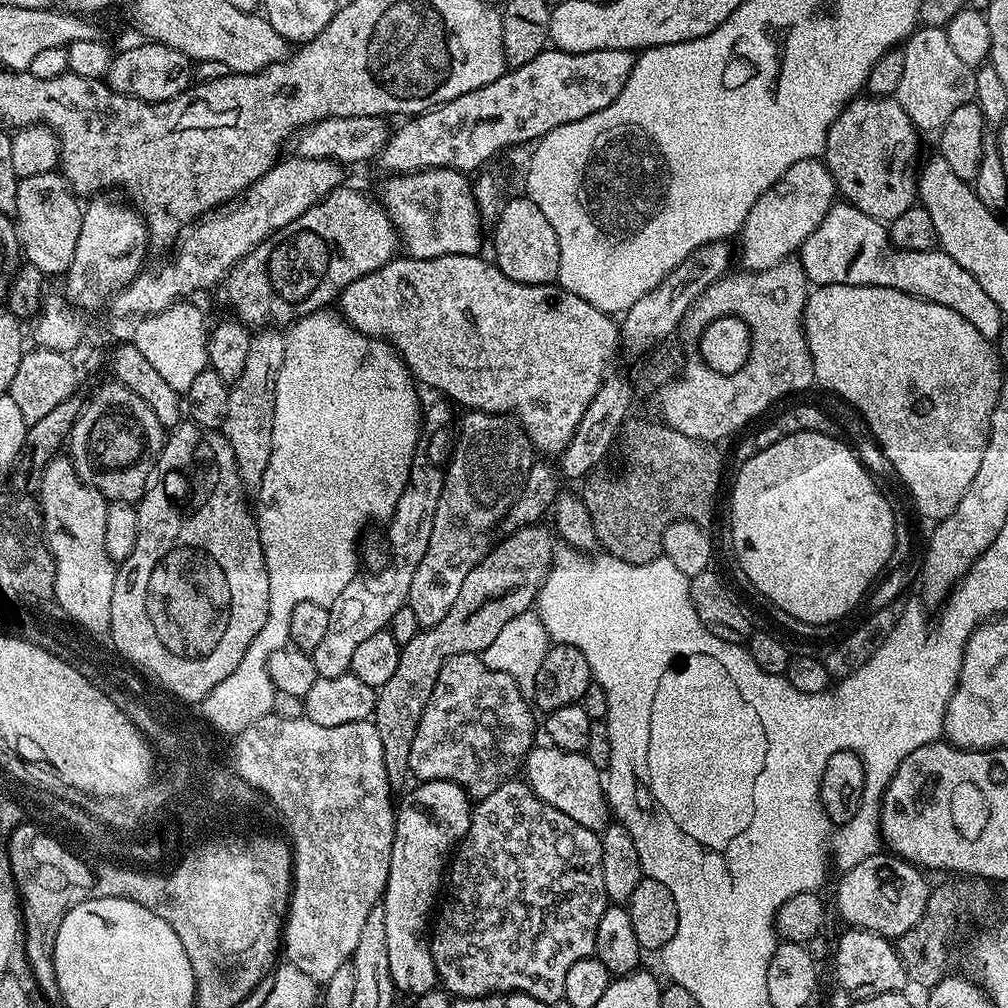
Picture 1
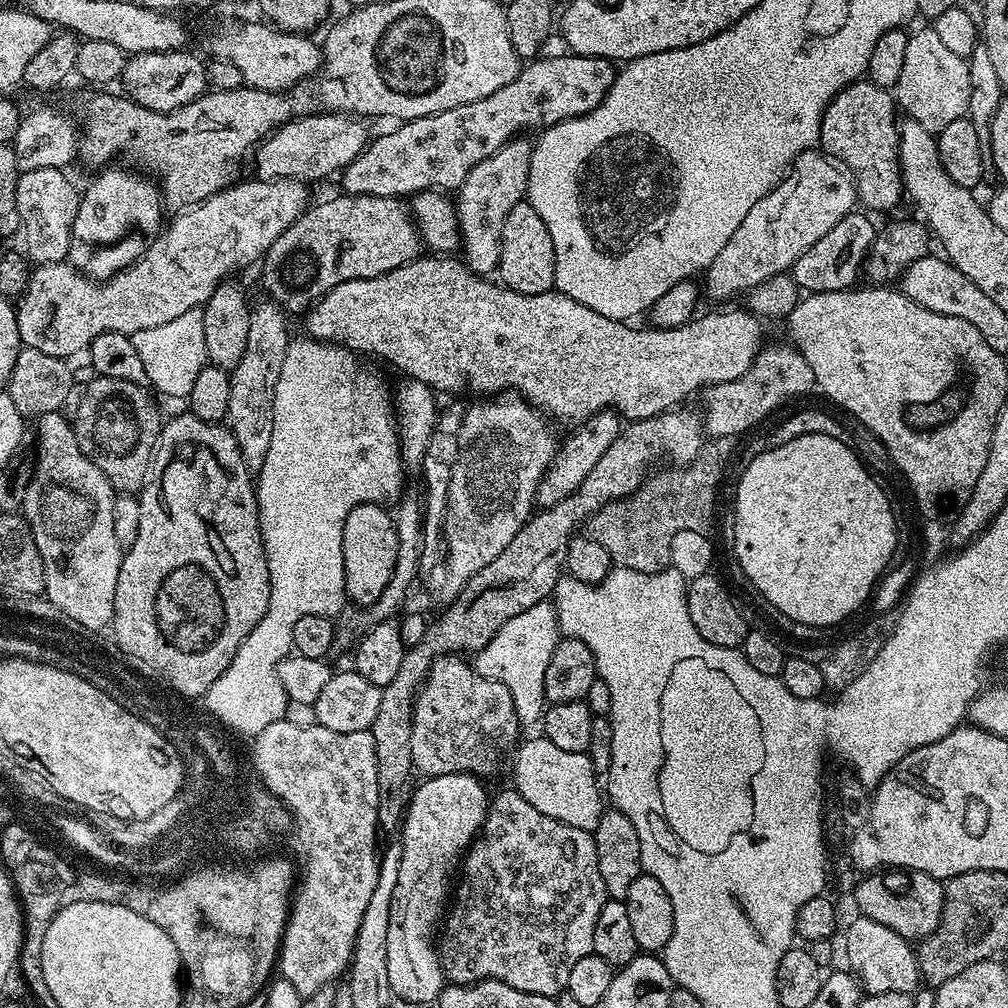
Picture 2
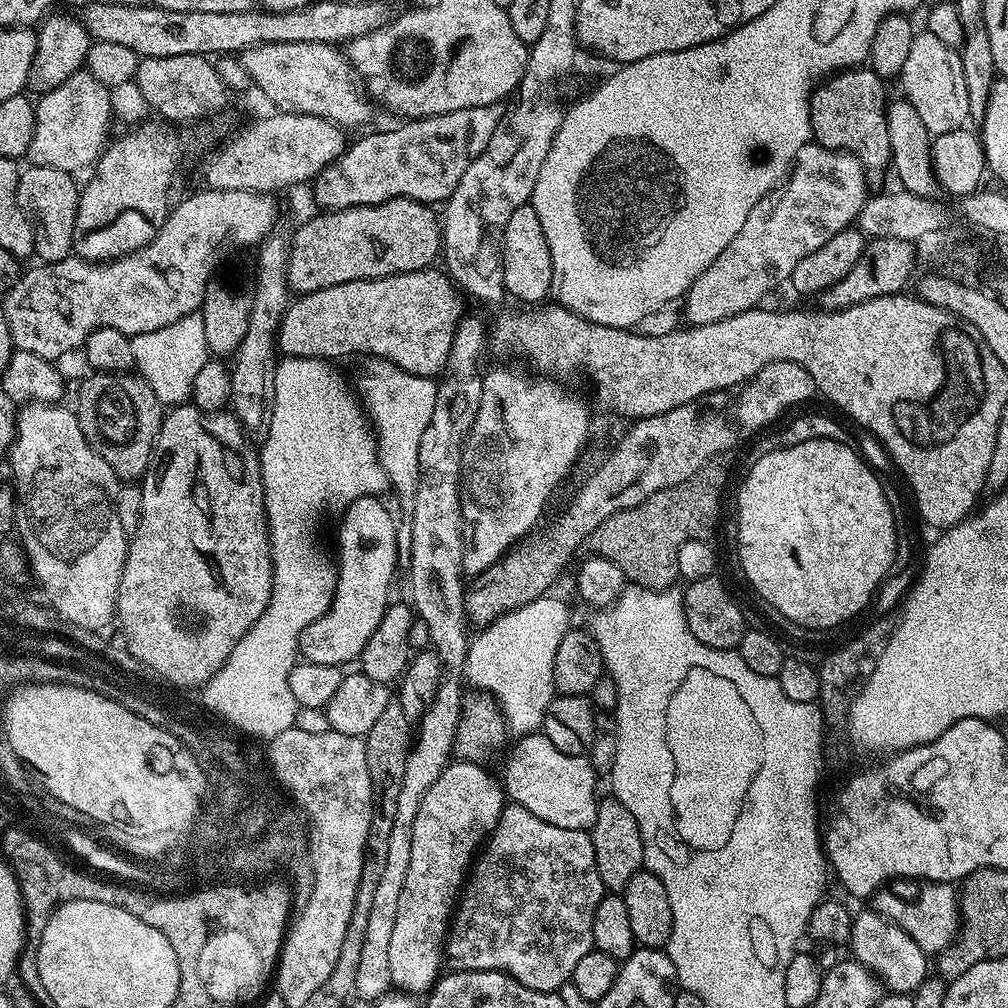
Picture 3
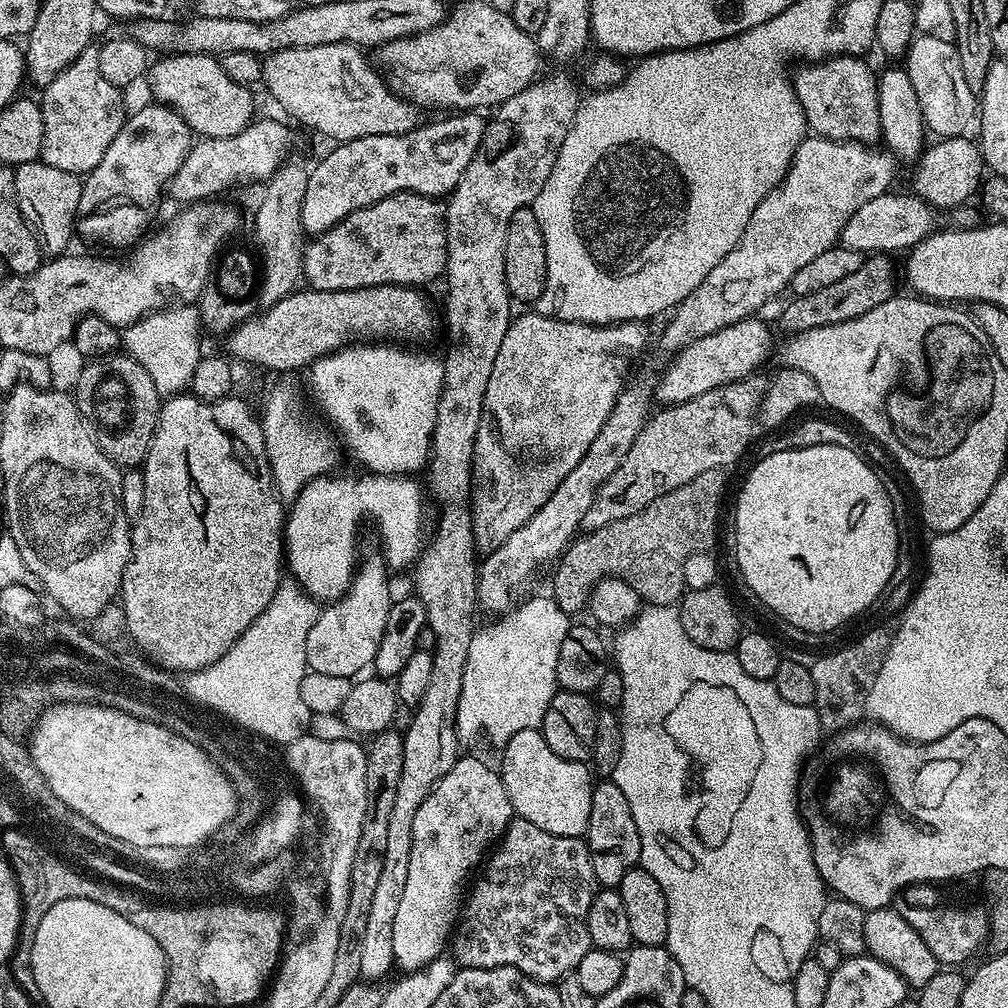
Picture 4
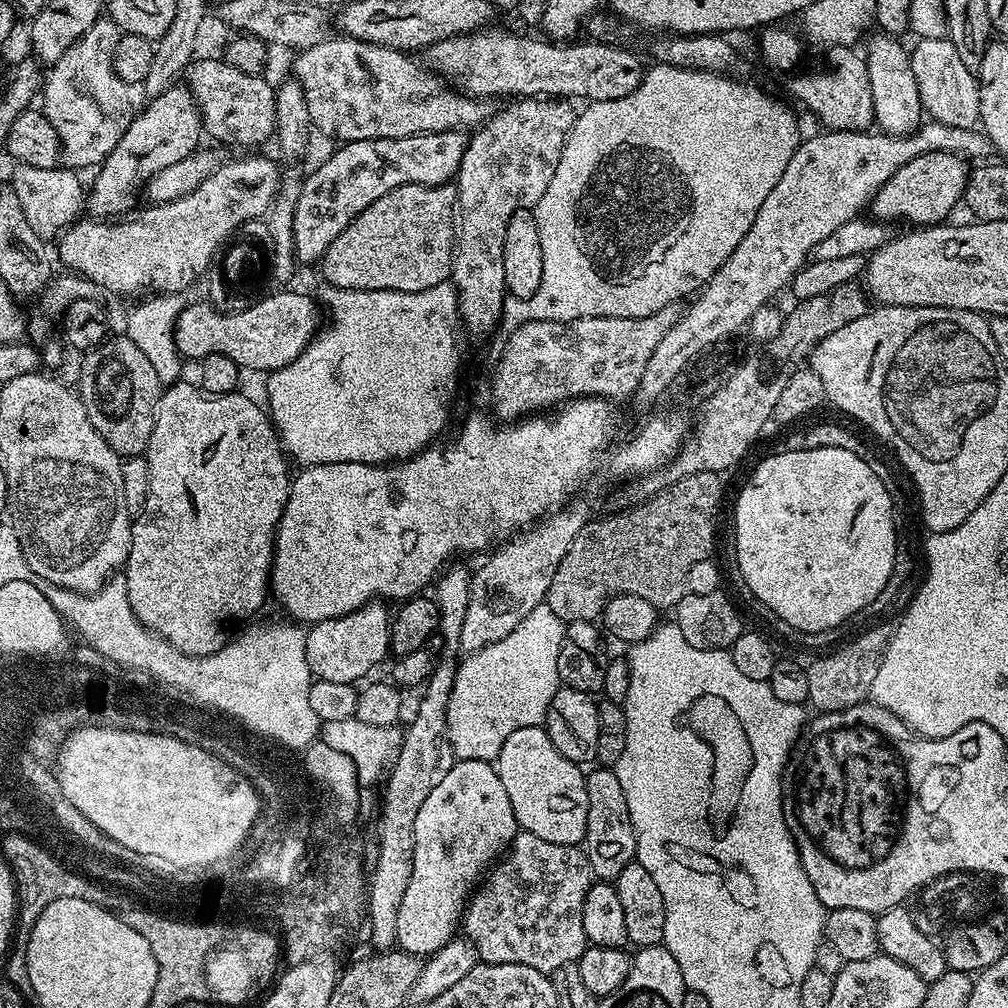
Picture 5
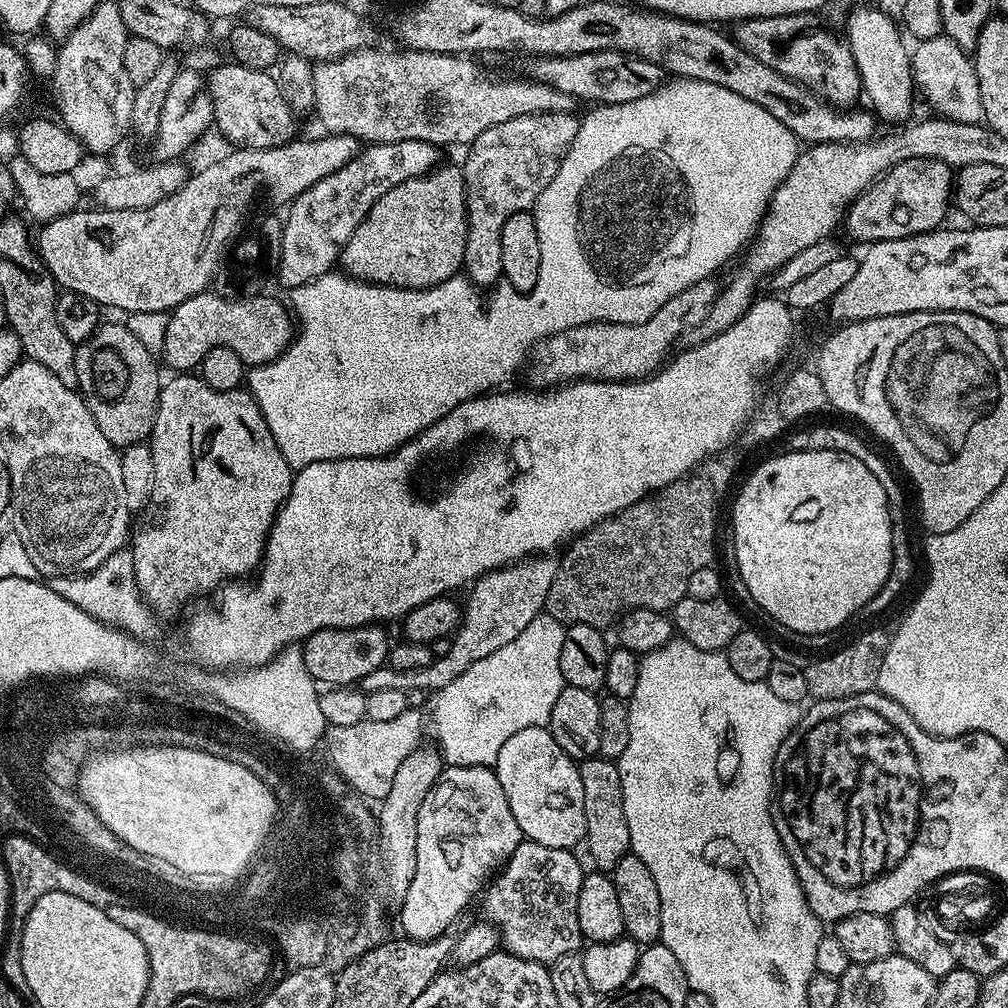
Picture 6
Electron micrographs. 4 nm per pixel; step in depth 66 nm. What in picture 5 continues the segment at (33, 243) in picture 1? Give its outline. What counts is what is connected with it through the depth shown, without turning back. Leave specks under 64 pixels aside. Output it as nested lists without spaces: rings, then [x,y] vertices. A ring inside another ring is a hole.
[[[16,164],[13,169],[10,187],[14,190],[14,194],[18,194],[18,202],[22,206],[22,214],[26,214],[26,222],[30,222],[30,230],[34,230],[34,234],[38,234],[45,242],[55,241],[61,233],[76,223],[85,207],[86,184],[80,181],[81,173],[67,166],[43,168],[29,164]]]

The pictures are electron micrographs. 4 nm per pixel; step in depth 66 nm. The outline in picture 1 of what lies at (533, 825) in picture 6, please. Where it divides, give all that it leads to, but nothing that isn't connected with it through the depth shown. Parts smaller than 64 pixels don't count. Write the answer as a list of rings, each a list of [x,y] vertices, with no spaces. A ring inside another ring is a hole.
[[[551,746],[533,747],[524,757],[522,765],[523,779],[534,790],[542,802],[562,810],[562,814],[570,814],[578,826],[586,826],[586,830],[597,834],[604,831],[610,823],[610,809],[606,795],[606,784],[602,779],[601,769],[590,762],[583,752],[567,752]]]

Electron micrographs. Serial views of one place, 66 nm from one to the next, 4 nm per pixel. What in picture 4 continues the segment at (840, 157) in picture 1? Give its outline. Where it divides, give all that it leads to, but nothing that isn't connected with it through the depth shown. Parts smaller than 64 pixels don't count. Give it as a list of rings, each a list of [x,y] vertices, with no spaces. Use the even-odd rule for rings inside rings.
[[[829,56],[819,62],[808,62],[800,73],[795,73],[792,88],[804,111],[804,123],[815,135],[827,140],[852,140],[856,144],[875,145],[881,139],[878,118],[877,73],[858,56]]]

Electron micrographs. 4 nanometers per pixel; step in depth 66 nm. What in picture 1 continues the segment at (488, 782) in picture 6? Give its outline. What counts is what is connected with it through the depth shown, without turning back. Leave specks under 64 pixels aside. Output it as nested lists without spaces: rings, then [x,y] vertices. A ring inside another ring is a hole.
[[[425,780],[415,786],[417,788],[409,787],[395,805],[390,874],[382,897],[392,987],[397,993],[405,992],[411,998],[424,996],[438,984],[434,960],[428,949],[430,917],[437,907],[450,857],[470,826],[474,807],[462,786],[452,780]]]

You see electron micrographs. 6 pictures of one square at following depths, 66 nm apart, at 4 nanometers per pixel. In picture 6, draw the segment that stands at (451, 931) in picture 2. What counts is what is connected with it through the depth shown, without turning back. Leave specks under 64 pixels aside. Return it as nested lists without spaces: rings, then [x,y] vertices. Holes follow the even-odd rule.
[[[524,838],[521,839],[518,850],[514,850],[514,854],[510,854],[503,868],[495,873],[494,879],[487,885],[483,893],[483,896],[485,895],[484,912],[488,915],[485,916],[487,923],[496,925],[500,930],[500,943],[503,951],[545,966],[552,965],[558,958],[571,956],[581,951],[578,890],[582,890],[586,868],[580,865],[576,854],[575,851],[567,848],[542,846],[538,842]]]

